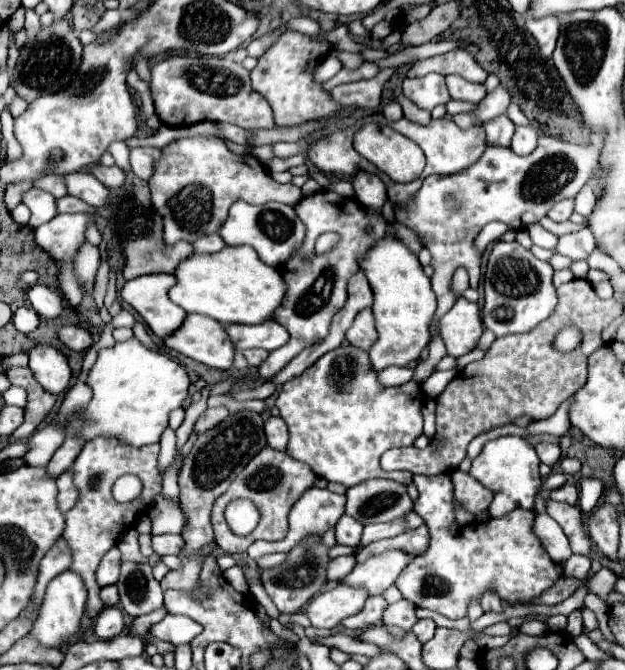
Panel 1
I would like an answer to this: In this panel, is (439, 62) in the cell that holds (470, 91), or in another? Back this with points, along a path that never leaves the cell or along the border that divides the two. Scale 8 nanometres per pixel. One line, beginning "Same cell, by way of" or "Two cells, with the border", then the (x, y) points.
Two cells, with the border (445, 77), (447, 77), (448, 75), (458, 74), (459, 76), (463, 76), (463, 78), (470, 80), (471, 82), (484, 83)

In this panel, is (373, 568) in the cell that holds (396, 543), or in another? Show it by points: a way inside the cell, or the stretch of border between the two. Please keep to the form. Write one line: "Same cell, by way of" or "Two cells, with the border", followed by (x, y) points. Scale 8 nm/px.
Two cells, with the border (357, 563), (363, 563), (371, 558), (371, 556), (376, 556), (389, 550), (402, 550), (412, 557)

